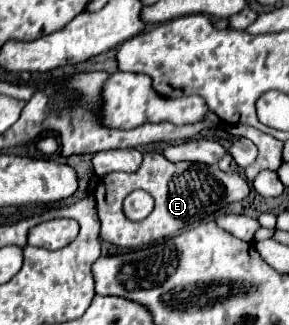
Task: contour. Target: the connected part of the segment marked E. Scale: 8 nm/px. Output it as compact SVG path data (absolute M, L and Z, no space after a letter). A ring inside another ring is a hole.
M151 153L143 159L137 173L109 173L95 187L95 197L99 199L97 211L101 221L101 239L119 247L139 249L163 237L173 237L181 229L203 221L225 205L243 201L247 195L249 183L237 173L223 173L217 165L205 163L171 163L161 153ZM135 189L143 189L155 199L151 215L143 221L129 221L121 209L123 197Z

